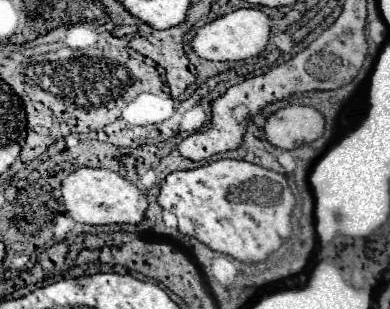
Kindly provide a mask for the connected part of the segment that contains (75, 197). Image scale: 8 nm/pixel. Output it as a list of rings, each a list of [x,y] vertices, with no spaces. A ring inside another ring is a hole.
[[[82,166],[62,180],[62,198],[70,216],[76,222],[90,226],[138,224],[144,216],[144,210],[148,208],[146,194],[136,184],[122,178],[118,172],[104,168],[90,168],[90,166]]]

